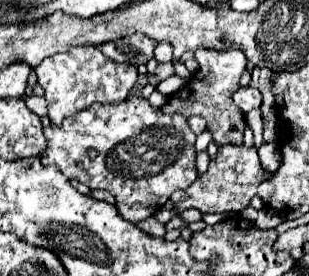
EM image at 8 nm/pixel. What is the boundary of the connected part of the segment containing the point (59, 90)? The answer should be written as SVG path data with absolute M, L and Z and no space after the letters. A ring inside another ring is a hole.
M74 46L64 54L50 56L34 70L38 74L38 82L44 86L44 96L48 100L48 118L54 126L62 124L66 116L74 116L90 108L94 102L100 104L124 102L138 80L136 66L112 62L98 48L90 46L88 48Z

